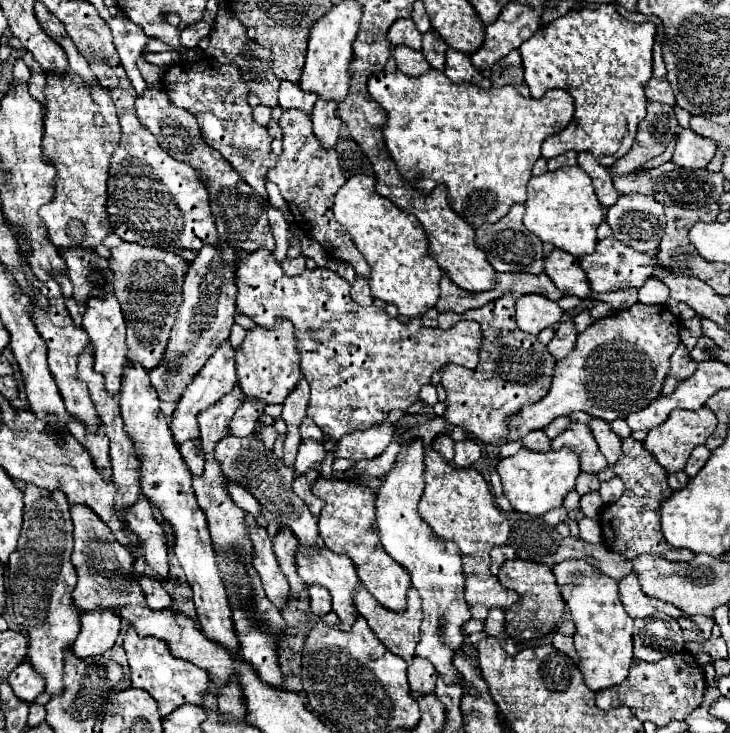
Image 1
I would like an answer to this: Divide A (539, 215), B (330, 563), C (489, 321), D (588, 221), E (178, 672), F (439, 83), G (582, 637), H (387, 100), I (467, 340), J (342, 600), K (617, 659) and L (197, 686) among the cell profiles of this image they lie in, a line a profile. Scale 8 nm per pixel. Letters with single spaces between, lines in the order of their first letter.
A D
B J
C
E L
F H
G K
I

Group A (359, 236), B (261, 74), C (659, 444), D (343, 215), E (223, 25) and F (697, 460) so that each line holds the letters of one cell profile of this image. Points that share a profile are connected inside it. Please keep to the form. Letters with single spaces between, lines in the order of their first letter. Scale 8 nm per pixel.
A D
B E
C
F

